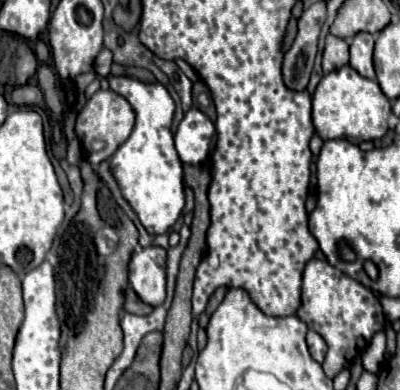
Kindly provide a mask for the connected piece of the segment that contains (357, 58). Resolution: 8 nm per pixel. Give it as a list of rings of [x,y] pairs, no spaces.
[[[358,32],[350,44],[350,66],[364,78],[376,80],[374,64],[372,64],[374,36],[368,32]]]

